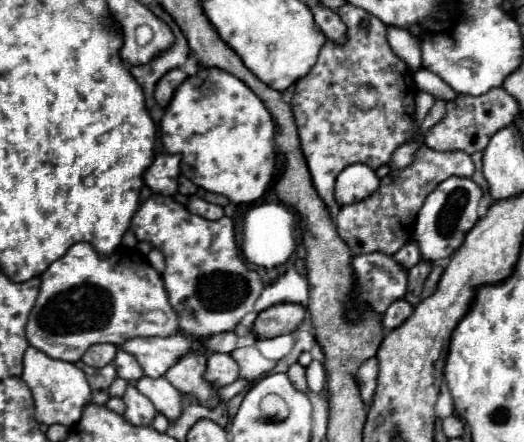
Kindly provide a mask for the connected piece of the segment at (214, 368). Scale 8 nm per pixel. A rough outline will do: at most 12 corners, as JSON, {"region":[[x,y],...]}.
{"region":[[209,353],[205,379],[225,387],[239,377],[229,353]]}

